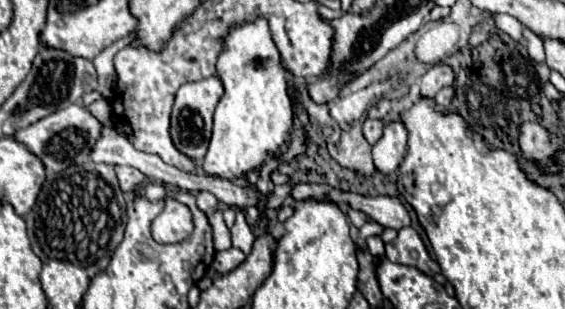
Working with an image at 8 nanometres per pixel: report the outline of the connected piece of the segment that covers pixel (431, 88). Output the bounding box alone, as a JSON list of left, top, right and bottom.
[421,65,453,99]

